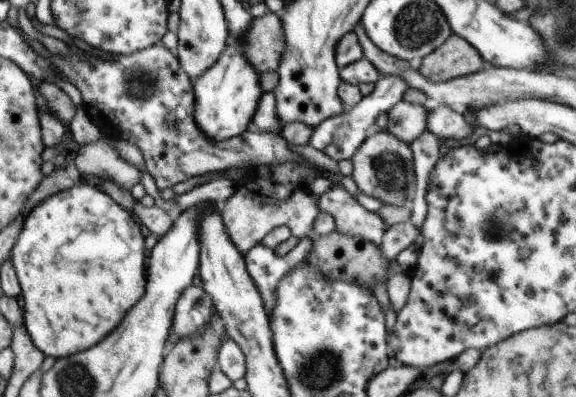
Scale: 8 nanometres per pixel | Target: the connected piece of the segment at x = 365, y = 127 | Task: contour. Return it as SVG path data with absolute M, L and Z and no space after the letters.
M384 75L375 83L374 91L369 96L363 96L362 101L354 107L347 108L344 113L330 117L314 128L309 144L317 150L323 151L334 161L351 160L358 148L364 143L371 132L376 128L376 119L380 113L387 113L398 104L408 91L408 85L402 77Z

